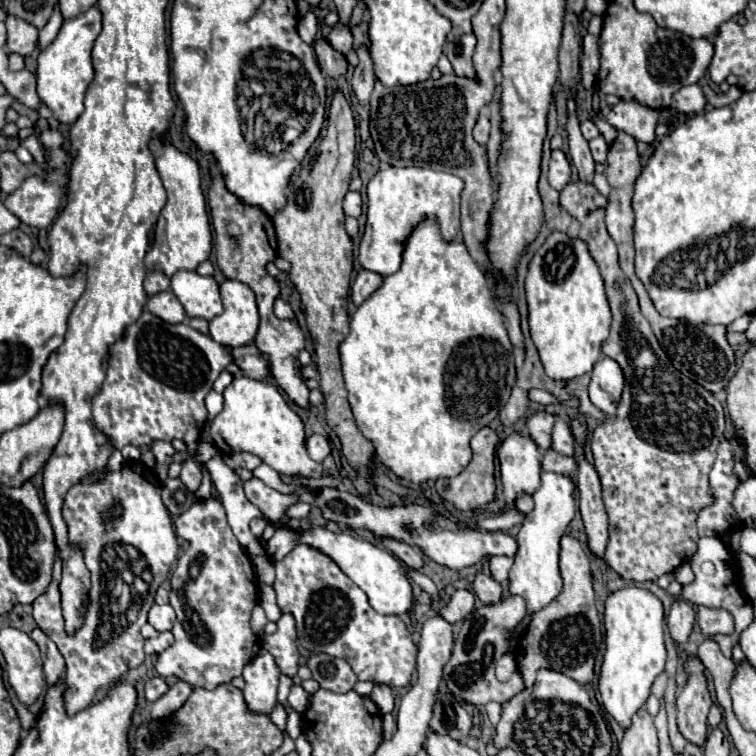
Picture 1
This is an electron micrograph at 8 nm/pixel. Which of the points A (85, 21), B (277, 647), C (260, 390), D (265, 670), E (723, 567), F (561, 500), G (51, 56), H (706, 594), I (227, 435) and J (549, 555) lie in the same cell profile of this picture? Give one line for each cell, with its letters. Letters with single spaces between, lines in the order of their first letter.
A G
B
C I
D
E H
F J

